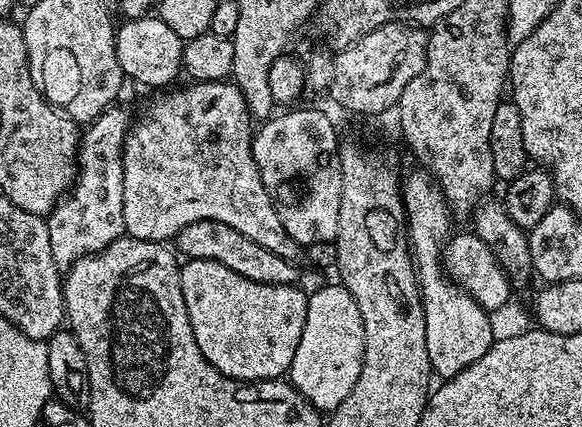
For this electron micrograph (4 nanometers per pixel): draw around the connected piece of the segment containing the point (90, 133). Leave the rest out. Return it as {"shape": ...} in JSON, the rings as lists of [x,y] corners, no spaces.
{"shape":[[[120,106],[106,108],[82,129],[74,184],[45,219],[53,262],[66,270],[81,258],[105,250],[126,233],[123,213],[123,144],[133,127],[133,116]]]}

